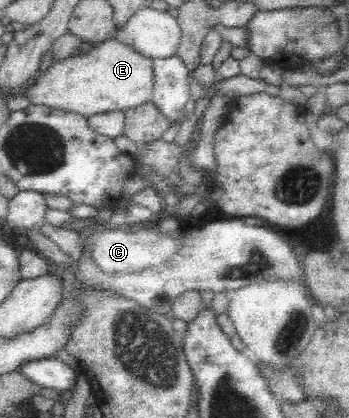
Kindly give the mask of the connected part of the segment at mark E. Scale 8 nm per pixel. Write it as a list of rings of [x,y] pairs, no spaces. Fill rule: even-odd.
[[[121,38],[104,40],[93,45],[87,53],[79,53],[64,60],[53,60],[46,71],[21,91],[30,102],[80,114],[86,118],[94,114],[130,110],[153,97],[154,73],[152,59],[136,52]]]

